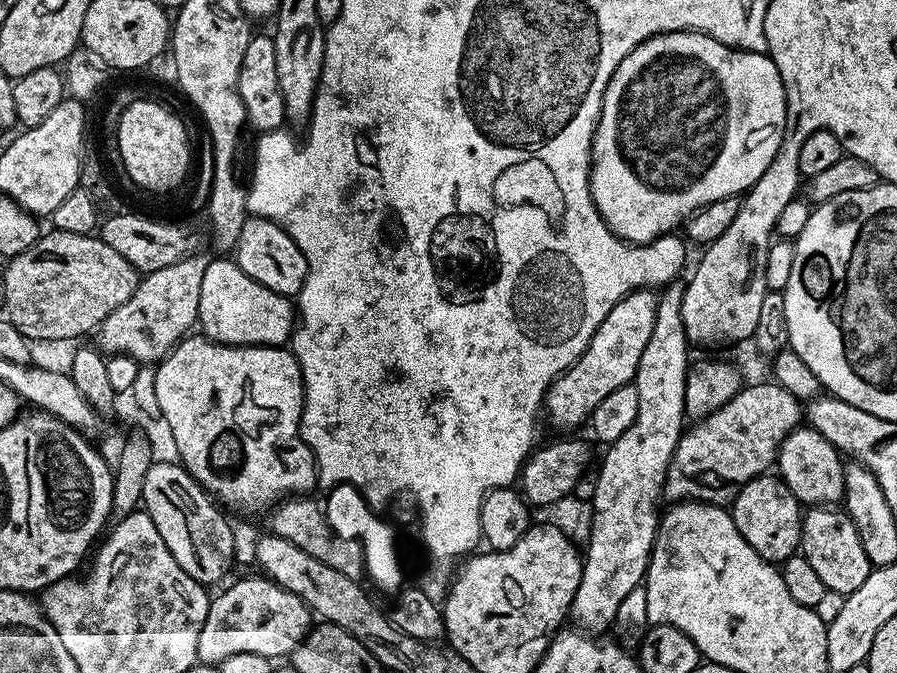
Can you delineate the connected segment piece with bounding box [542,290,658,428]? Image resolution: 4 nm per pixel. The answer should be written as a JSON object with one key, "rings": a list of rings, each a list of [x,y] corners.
{"rings":[[[652,290],[631,292],[619,300],[614,310],[602,318],[582,355],[548,387],[542,405],[546,420],[548,416],[556,428],[576,428],[591,417],[602,398],[618,390],[618,386],[633,383],[638,362],[642,362],[642,350],[646,350],[646,342],[650,342],[650,333],[654,330],[657,310],[658,296]]]}

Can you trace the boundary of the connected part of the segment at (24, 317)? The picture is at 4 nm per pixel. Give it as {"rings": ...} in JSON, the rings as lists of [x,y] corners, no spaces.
{"rings":[[[56,229],[43,233],[31,247],[11,257],[7,264],[2,278],[6,317],[30,342],[62,342],[93,333],[109,314],[130,299],[140,281],[136,268],[98,236]]]}

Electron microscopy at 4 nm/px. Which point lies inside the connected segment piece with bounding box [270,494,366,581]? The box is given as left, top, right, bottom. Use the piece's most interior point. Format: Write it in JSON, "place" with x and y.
{"place":[299,520]}

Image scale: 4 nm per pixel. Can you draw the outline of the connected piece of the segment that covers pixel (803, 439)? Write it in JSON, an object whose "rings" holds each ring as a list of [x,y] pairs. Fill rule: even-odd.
{"rings":[[[811,426],[795,428],[780,445],[778,475],[804,506],[836,506],[843,501],[844,465],[841,453]]]}

